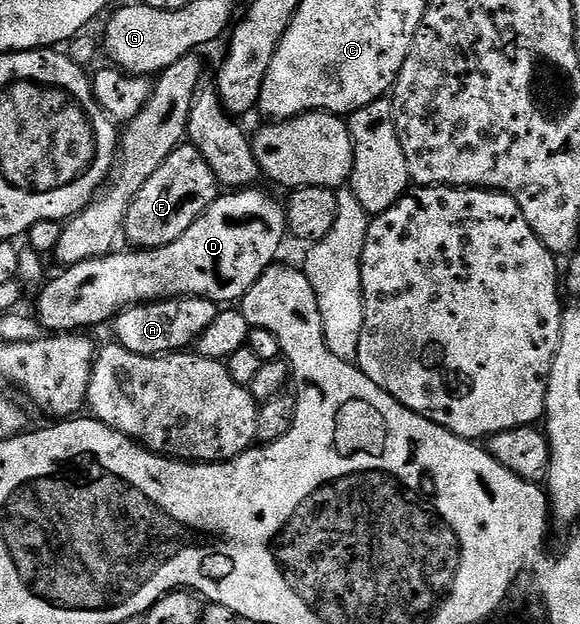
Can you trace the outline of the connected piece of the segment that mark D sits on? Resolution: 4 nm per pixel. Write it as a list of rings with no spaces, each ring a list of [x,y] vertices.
[[[260,187],[243,188],[240,190],[230,191],[228,194],[218,195],[217,201],[209,207],[198,220],[193,223],[191,230],[187,230],[187,234],[183,234],[179,238],[175,238],[175,242],[171,242],[162,248],[151,248],[148,250],[128,250],[129,252],[114,251],[108,256],[100,256],[94,260],[87,262],[79,262],[78,264],[68,265],[57,277],[50,279],[48,283],[40,289],[41,297],[37,300],[37,309],[35,315],[41,321],[42,329],[48,330],[53,334],[73,334],[78,330],[89,330],[85,328],[93,328],[96,324],[112,321],[117,313],[125,311],[127,308],[134,307],[139,304],[147,304],[150,302],[160,302],[170,298],[184,298],[187,296],[196,296],[198,300],[211,300],[218,306],[229,306],[234,302],[240,301],[242,296],[247,294],[247,290],[251,290],[251,286],[255,286],[255,282],[268,270],[274,267],[277,251],[281,248],[281,243],[287,240],[287,229],[285,227],[285,209],[282,201],[276,200],[273,196],[268,196],[265,192],[260,192]]]

